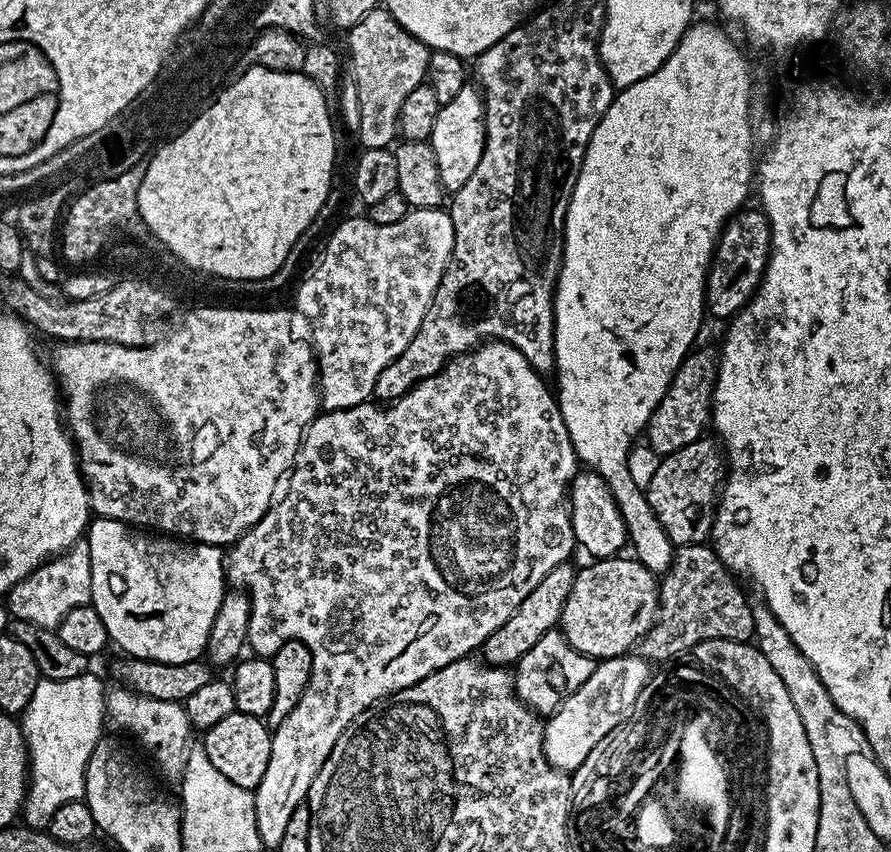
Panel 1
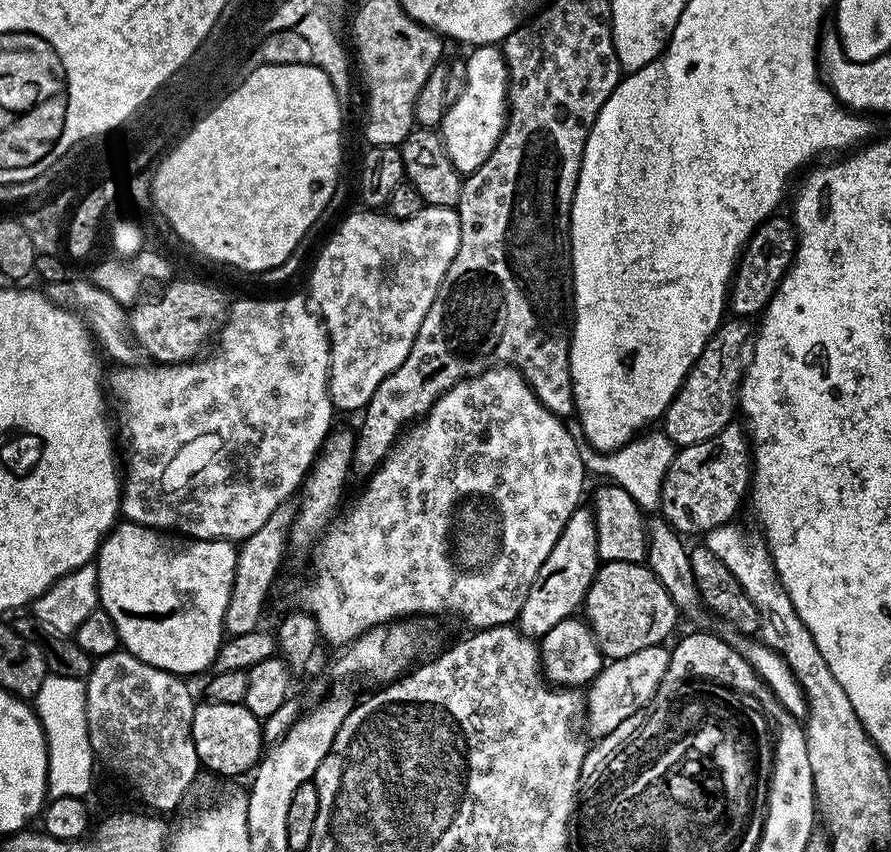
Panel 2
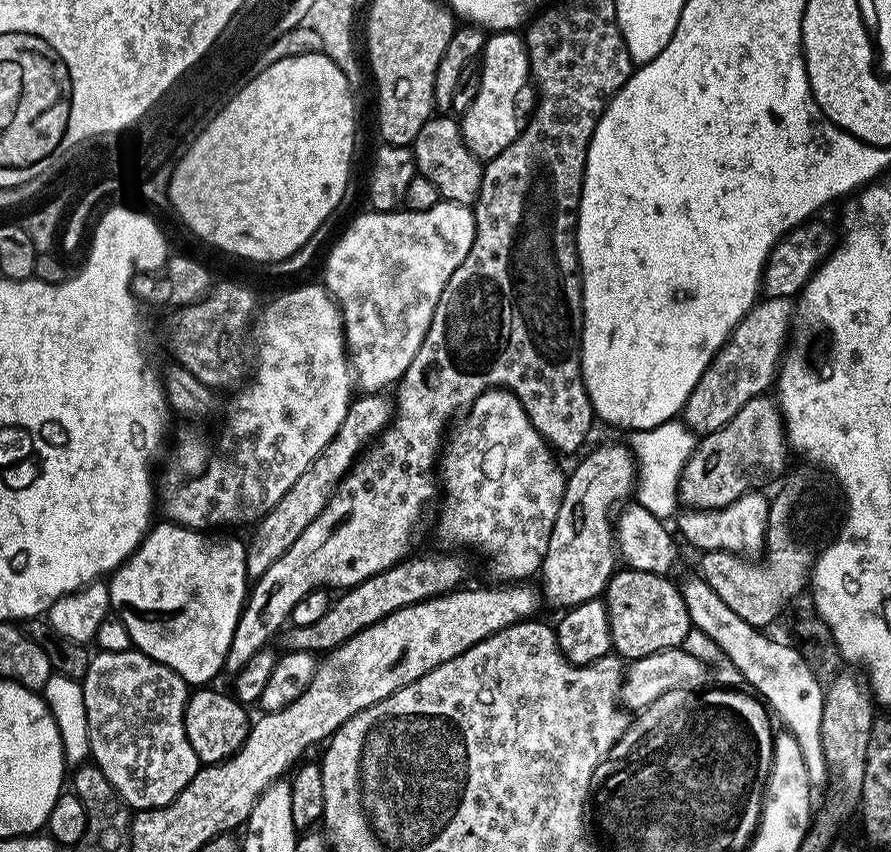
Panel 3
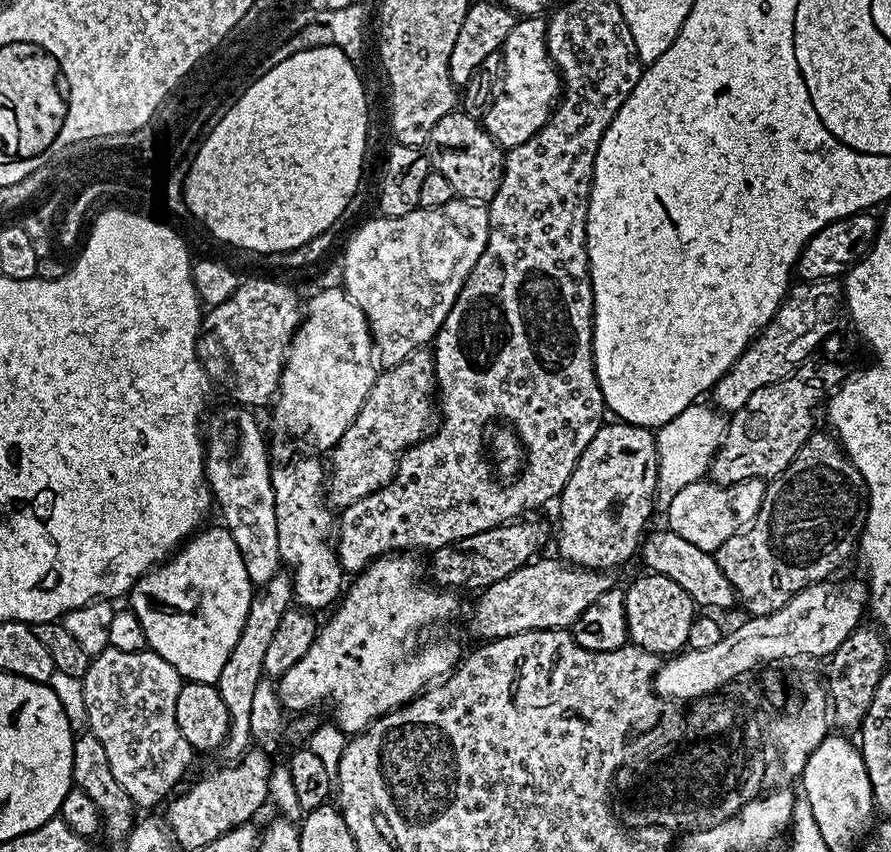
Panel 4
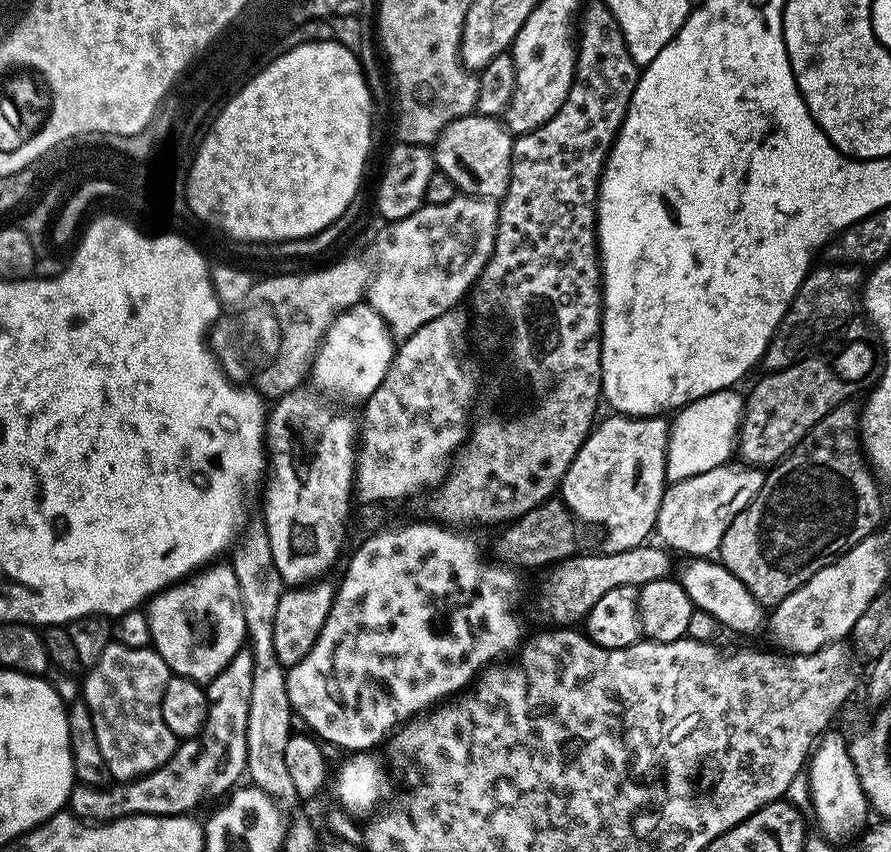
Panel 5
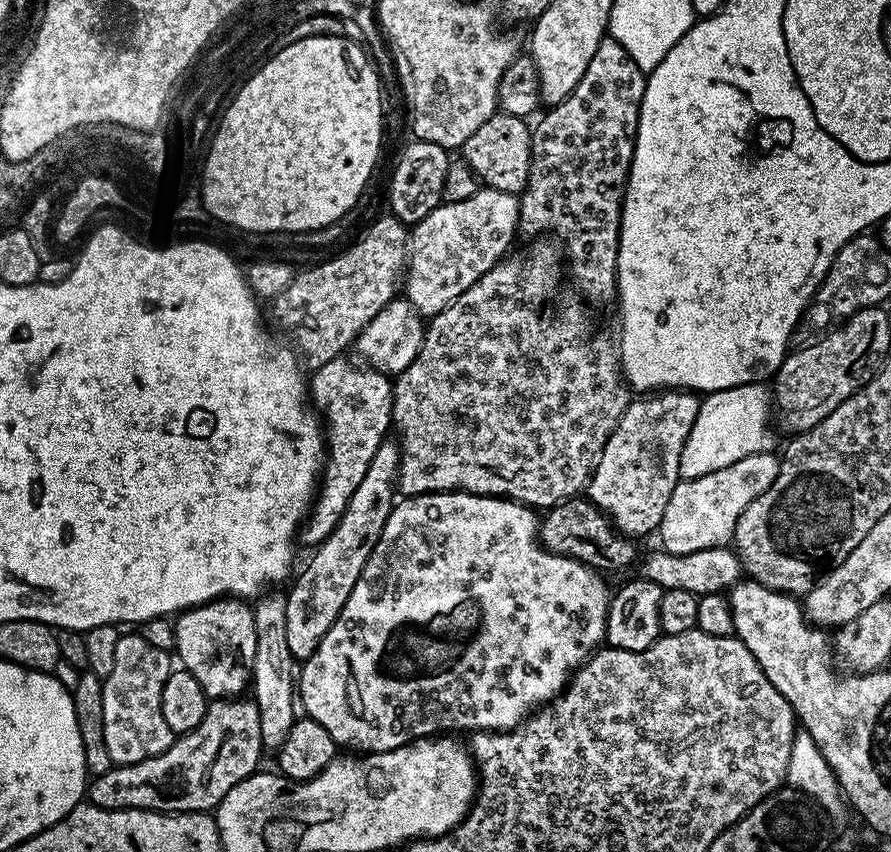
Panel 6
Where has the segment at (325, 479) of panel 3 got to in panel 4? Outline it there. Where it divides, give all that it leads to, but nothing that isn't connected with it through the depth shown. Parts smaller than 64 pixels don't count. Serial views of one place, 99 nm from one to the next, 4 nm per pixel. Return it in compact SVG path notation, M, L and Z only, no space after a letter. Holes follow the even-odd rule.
M428 350L411 352L402 362L385 367L377 375L370 394L362 402L362 410L358 410L354 422L350 422L342 438L337 440L330 449L332 468L330 464L326 472L326 496L333 505L337 504L337 509L343 510L356 502L358 498L366 498L382 486L389 484L392 475L396 473L396 464L400 460L401 452L409 448L411 444L424 439L433 423L434 400L433 397L432 400L428 397L430 394L433 395L433 392L434 365L432 353Z

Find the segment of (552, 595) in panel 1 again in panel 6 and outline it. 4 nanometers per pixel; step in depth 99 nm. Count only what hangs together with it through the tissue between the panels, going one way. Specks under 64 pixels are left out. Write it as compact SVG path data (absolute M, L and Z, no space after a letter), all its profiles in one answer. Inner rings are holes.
M660 390L636 399L629 403L616 423L616 428L609 434L608 441L604 443L604 448L596 460L596 467L592 470L591 479L586 485L587 499L629 538L644 536L647 532L655 533L659 529L666 502L670 502L670 494L680 480L682 446L686 444L701 402L701 397L692 390Z

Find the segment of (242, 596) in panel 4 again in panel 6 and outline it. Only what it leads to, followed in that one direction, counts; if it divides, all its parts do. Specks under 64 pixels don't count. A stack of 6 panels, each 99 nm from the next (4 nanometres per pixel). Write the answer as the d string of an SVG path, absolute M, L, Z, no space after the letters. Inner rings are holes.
M221 598L218 600L212 600L209 604L197 604L196 607L187 609L175 617L174 620L174 631L176 633L176 647L174 649L175 655L178 657L180 655L180 660L182 663L183 671L188 672L192 677L194 677L197 682L202 686L205 696L209 698L236 698L241 695L240 692L249 687L250 684L250 669L252 666L252 659L254 658L254 618L252 617L252 608L249 607L243 599L240 598Z

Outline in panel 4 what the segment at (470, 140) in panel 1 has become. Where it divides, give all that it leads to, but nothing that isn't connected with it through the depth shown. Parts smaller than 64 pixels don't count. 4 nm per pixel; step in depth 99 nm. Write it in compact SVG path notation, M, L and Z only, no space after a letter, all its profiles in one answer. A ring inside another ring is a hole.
M540 18L517 19L504 39L502 75L498 80L498 91L484 110L484 129L501 149L518 146L548 121L561 92L562 81L548 58L545 21Z

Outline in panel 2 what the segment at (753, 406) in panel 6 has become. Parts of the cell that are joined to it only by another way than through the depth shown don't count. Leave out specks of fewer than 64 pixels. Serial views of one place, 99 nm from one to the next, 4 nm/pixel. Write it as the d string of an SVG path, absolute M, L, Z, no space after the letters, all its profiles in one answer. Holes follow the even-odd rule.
M663 431L651 432L637 435L621 448L617 448L615 452L598 450L589 440L583 438L576 441L578 458L582 458L585 473L592 475L593 472L596 476L604 476L600 478L607 478L622 490L626 490L626 494L630 494L630 498L638 502L641 510L659 509L662 482L666 478L666 470L670 462L676 457L678 451L677 445L673 444L671 438L664 435Z

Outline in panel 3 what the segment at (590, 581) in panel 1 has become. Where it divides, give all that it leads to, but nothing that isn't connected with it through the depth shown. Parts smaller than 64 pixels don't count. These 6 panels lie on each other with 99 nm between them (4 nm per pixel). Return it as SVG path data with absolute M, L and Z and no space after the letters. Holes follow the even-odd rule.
M617 570L612 573L612 580L608 583L608 590L602 599L608 605L610 634L615 655L631 662L646 658L650 654L658 654L667 648L679 648L683 645L686 634L692 631L693 626L679 587L670 581L668 576L659 576L657 572Z

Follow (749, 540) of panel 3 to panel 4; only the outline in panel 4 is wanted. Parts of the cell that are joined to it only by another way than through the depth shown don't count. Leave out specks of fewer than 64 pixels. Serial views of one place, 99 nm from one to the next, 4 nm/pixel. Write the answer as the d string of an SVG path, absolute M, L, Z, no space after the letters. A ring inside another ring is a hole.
M707 479L698 481L697 484L686 486L686 490L678 490L672 501L666 505L668 512L667 527L674 534L686 538L694 546L702 550L715 553L726 538L752 523L760 513L764 501L766 484L763 480L747 480L741 484L713 484Z

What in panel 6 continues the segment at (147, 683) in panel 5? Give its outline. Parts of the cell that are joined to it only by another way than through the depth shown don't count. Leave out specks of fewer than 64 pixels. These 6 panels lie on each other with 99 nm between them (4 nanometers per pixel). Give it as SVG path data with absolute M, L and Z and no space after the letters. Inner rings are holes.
M139 634L121 635L117 648L114 650L114 670L103 677L102 683L102 726L106 738L106 750L110 750L113 765L133 764L146 758L154 758L171 746L174 734L170 726L166 726L166 718L162 718L162 686L166 678L174 671L174 660L168 652L150 646Z

